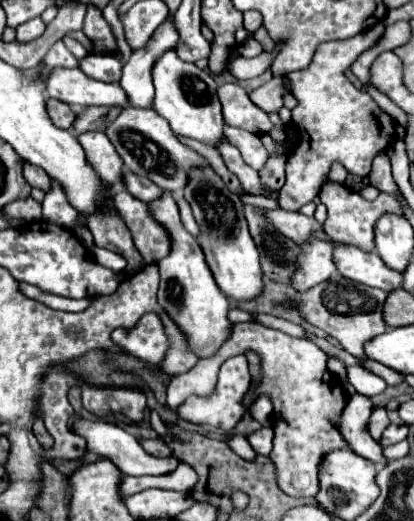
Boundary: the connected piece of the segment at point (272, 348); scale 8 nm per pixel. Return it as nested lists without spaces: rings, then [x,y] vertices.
[[[236,323],[232,331],[232,337],[222,345],[216,357],[198,361],[188,373],[172,377],[166,397],[168,407],[176,409],[190,395],[210,397],[216,389],[218,369],[226,359],[234,355],[246,355],[248,351],[256,353],[260,357],[260,379],[256,387],[248,389],[244,395],[244,407],[248,409],[262,393],[270,397],[274,407],[274,449],[270,459],[276,467],[276,481],[290,497],[316,497],[320,491],[320,461],[330,451],[350,449],[348,441],[340,433],[340,413],[348,403],[342,383],[328,373],[326,353],[312,341],[290,337],[260,323]]]

